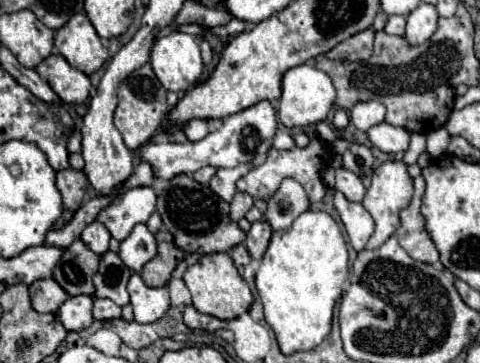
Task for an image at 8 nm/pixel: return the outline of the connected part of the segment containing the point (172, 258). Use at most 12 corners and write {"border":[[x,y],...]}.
{"border":[[166,229],[156,233],[156,257],[142,267],[148,287],[164,287],[184,251]]}

